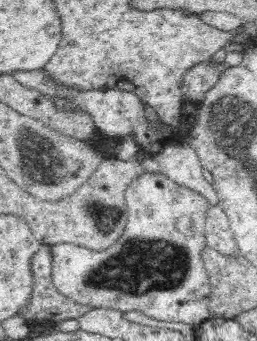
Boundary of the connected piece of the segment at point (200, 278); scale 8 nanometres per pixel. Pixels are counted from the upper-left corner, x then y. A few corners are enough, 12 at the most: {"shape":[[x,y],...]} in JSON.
{"shape":[[163,173],[126,187],[122,239],[52,247],[76,303],[199,325],[211,203]]}

